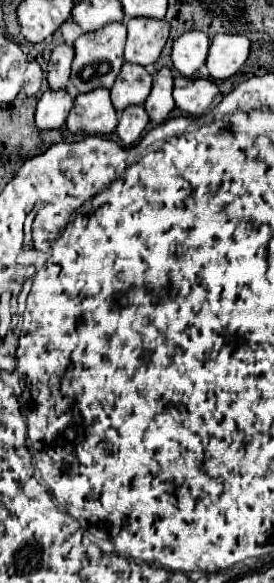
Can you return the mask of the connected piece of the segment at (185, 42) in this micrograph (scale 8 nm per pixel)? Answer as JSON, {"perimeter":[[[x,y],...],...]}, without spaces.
{"perimeter":[[[187,31],[187,33],[183,33],[173,45],[173,53],[171,53],[173,67],[181,75],[191,77],[205,63],[209,45],[211,45],[209,35],[203,33],[203,31]]]}

